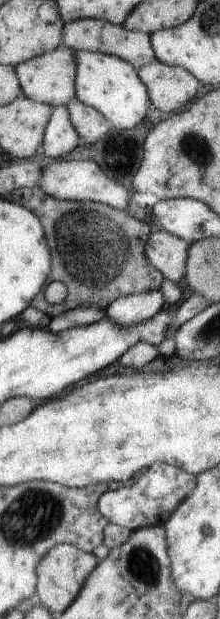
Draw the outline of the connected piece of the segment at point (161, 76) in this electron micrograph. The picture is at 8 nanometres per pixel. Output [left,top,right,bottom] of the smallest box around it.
[138,58,201,113]

